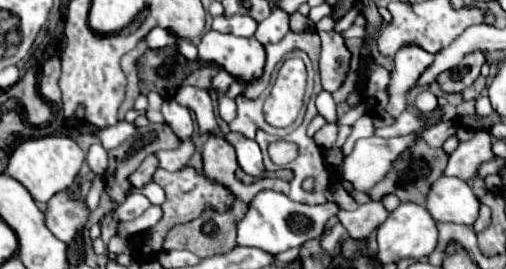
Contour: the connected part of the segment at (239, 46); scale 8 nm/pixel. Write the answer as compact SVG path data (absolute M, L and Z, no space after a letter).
M212 29L200 37L196 47L200 61L218 63L240 81L254 81L262 75L266 53L262 43L258 43L254 37L246 39Z

